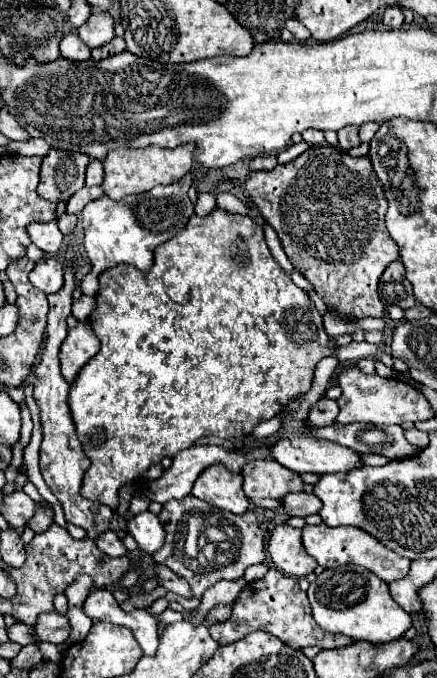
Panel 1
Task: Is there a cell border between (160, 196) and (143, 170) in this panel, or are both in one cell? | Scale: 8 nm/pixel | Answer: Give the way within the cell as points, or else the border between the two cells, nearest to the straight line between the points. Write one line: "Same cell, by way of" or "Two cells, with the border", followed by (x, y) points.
Two cells, with the border (104, 194), (113, 199), (113, 201), (120, 201), (123, 197), (146, 193), (159, 185), (171, 185), (171, 183), (180, 181), (188, 172), (193, 172)

